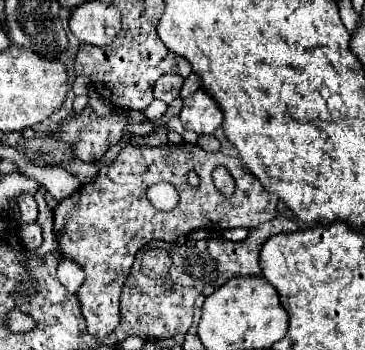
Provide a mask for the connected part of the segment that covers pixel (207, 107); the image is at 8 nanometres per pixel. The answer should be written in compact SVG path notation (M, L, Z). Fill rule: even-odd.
M197 89L185 99L179 119L185 129L195 131L197 135L211 135L223 125L223 111L205 89Z

